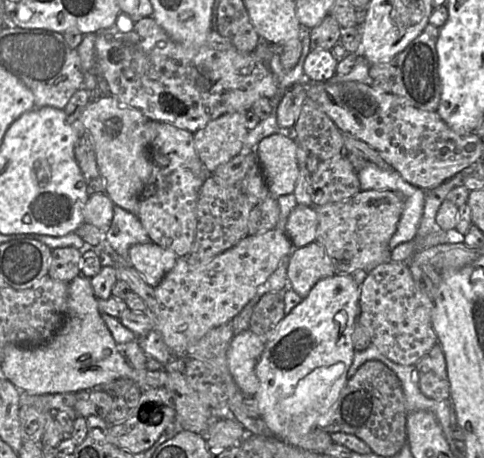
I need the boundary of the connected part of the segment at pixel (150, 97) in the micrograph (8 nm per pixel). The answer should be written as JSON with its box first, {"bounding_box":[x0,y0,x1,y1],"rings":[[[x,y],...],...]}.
{"bounding_box":[96,17,280,133],"rings":[[[151,17],[117,23],[96,34],[96,71],[105,79],[110,94],[122,104],[139,110],[149,120],[170,123],[195,133],[210,121],[231,113],[246,113],[260,98],[273,100],[280,95],[275,75],[254,53],[241,53],[212,28],[201,45],[183,45],[174,41]]]}

